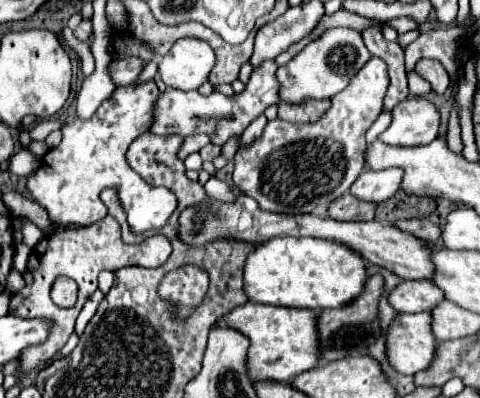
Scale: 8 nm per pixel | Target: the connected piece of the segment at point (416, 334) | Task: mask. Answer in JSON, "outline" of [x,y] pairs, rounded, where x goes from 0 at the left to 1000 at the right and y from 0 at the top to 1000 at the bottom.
{"outline":[[[833,786],[804,837],[808,912],[825,937],[863,942],[900,912],[913,857],[896,832],[896,786]]]}

